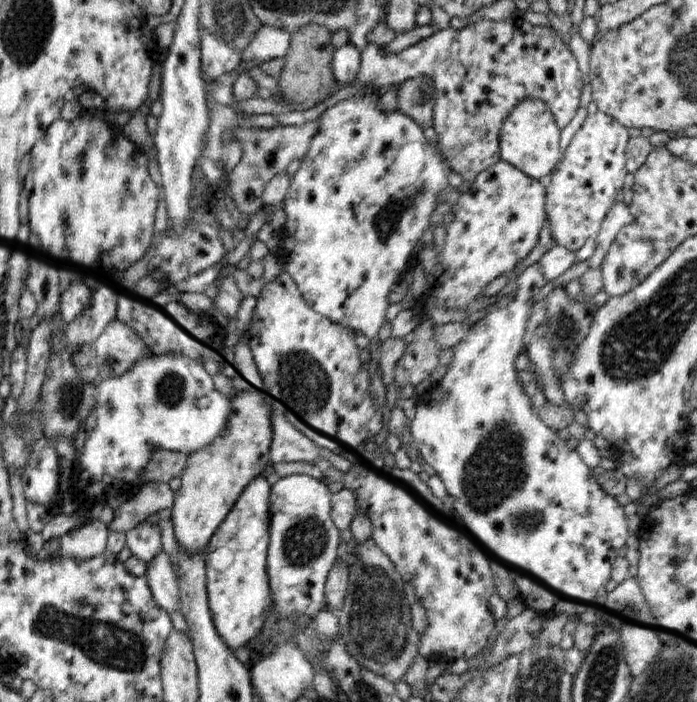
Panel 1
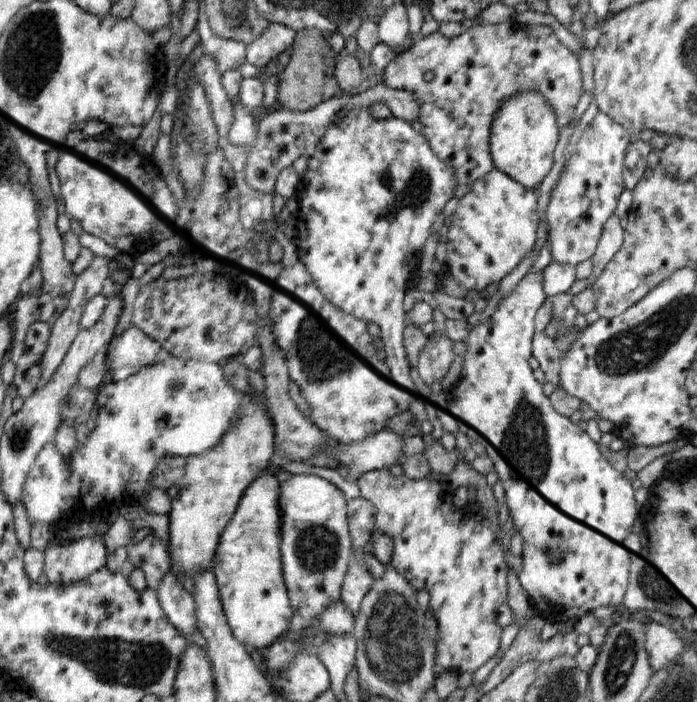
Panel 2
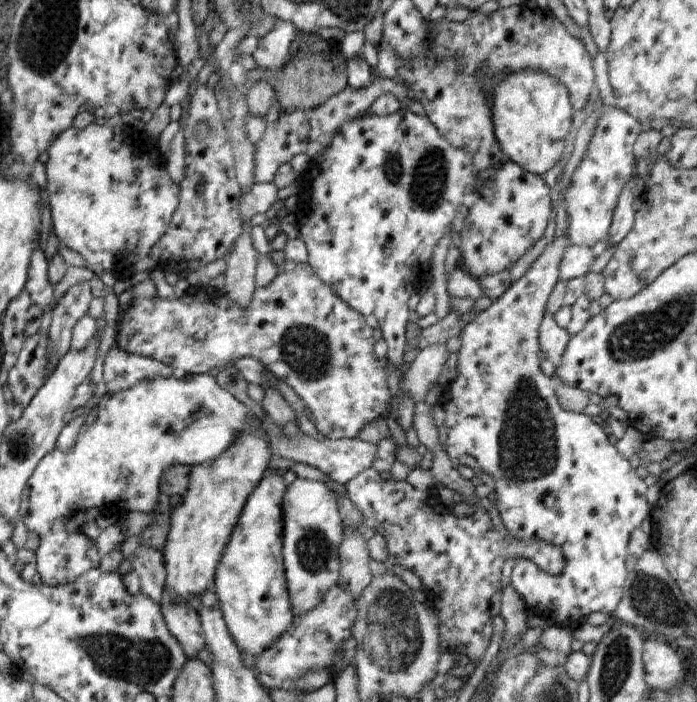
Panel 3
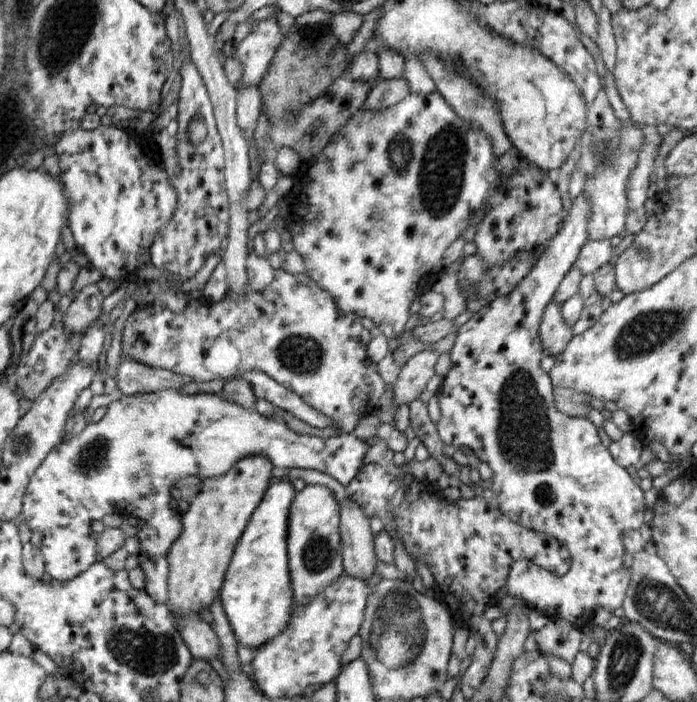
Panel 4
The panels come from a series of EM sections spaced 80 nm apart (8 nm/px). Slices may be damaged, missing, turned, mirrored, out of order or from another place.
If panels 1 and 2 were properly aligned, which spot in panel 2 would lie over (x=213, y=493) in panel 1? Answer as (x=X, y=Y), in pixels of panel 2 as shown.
(x=211, y=495)

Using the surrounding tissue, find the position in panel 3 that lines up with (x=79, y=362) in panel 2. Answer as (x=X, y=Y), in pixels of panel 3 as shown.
(x=69, y=377)

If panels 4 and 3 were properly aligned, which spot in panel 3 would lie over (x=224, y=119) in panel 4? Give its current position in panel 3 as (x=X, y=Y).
(x=236, y=121)

